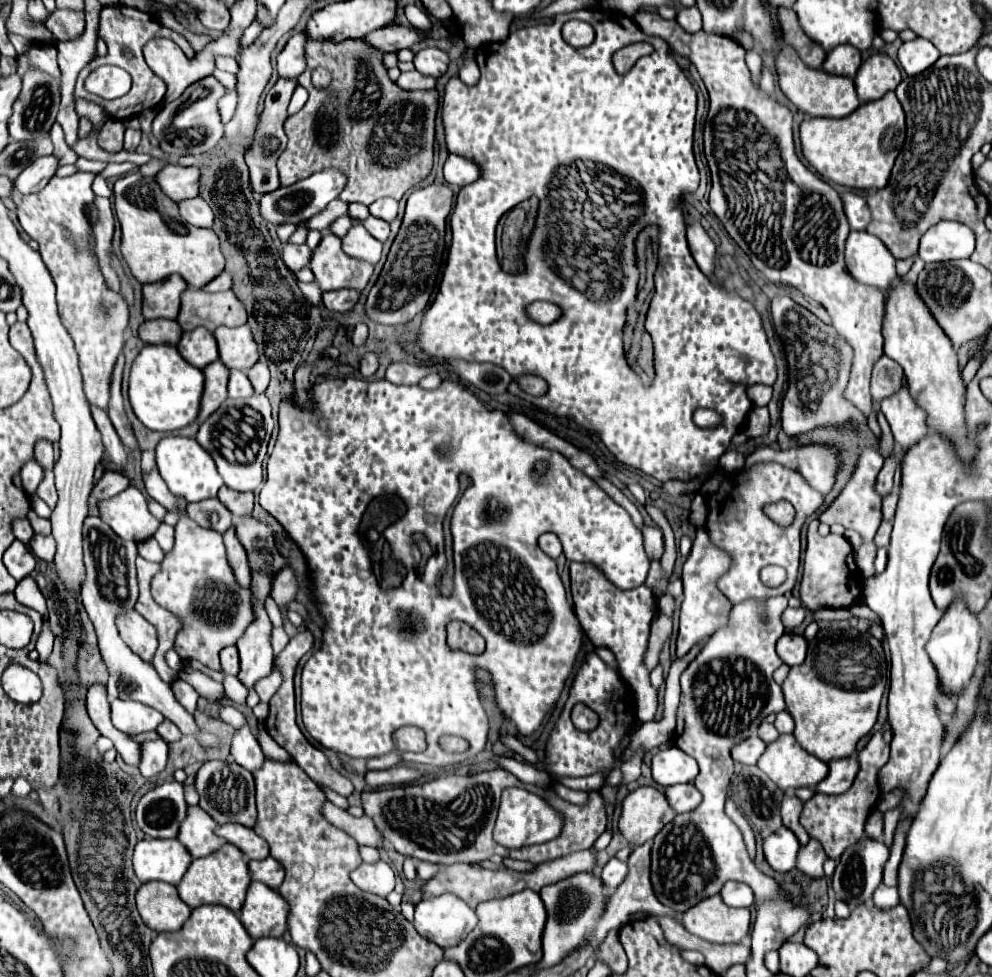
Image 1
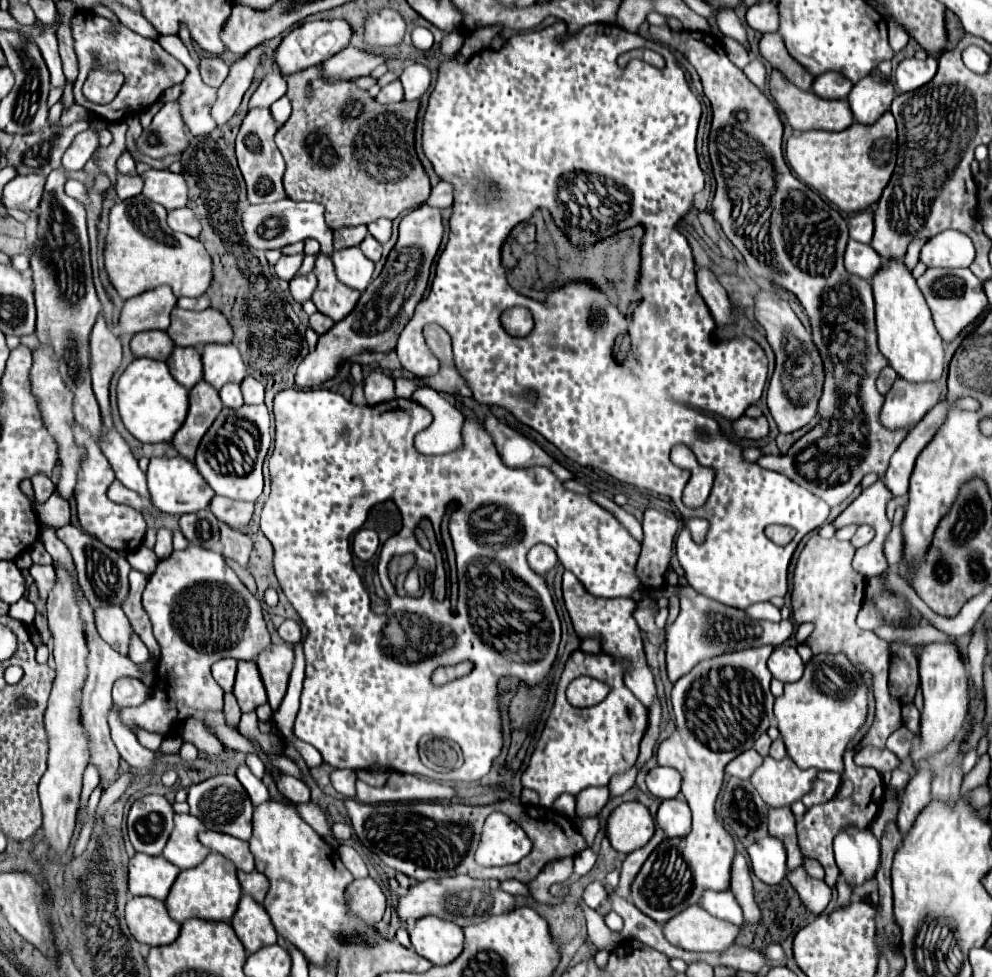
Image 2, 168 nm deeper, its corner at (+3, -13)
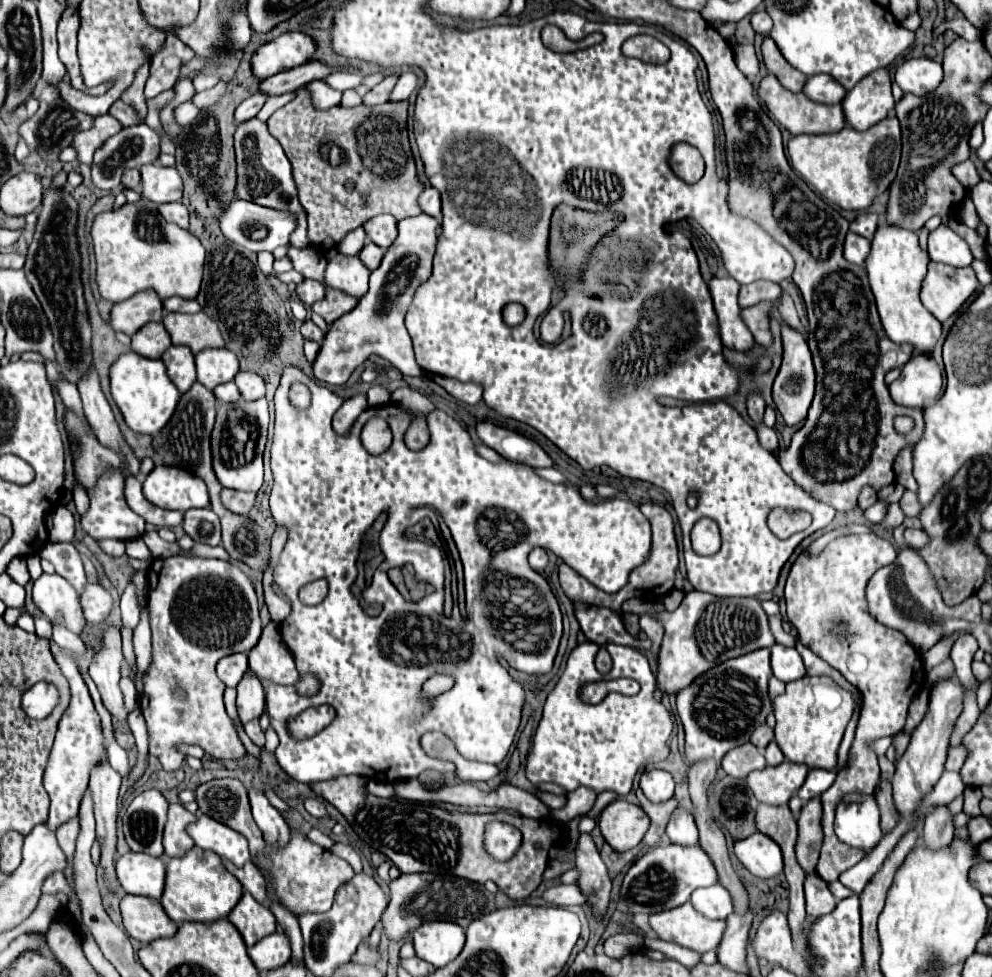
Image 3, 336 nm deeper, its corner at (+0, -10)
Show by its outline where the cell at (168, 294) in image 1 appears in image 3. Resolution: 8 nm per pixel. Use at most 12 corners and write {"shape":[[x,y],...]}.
{"shape":[[153,290],[111,308],[111,328],[133,336],[161,322],[163,302]]}

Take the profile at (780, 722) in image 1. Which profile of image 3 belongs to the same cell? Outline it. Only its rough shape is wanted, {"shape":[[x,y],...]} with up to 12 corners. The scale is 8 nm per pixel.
{"shape":[[775,742],[765,748],[769,766],[777,766],[785,760]]}

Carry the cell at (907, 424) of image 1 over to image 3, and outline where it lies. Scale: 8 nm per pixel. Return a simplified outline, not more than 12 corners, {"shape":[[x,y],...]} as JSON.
{"shape":[[913,354],[889,392],[901,406],[925,408],[940,397],[933,356]]}

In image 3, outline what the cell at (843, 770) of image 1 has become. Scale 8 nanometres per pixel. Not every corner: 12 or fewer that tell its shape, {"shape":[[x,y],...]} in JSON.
{"shape":[[809,770],[797,796],[803,802],[819,798],[837,772]]}

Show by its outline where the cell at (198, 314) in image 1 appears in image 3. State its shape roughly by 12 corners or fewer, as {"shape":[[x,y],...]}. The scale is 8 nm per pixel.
{"shape":[[169,312],[163,326],[173,344],[193,354],[223,348],[219,328],[205,312]]}

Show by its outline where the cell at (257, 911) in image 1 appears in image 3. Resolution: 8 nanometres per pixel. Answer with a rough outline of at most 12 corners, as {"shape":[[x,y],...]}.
{"shape":[[249,892],[227,918],[247,946],[277,926],[269,908]]}

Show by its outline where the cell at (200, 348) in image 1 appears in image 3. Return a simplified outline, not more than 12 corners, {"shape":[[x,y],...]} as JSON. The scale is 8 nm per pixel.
{"shape":[[187,346],[161,356],[167,376],[183,394],[195,382],[195,358]]}

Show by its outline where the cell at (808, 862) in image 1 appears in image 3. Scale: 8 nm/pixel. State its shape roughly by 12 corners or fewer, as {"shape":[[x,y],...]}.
{"shape":[[807,874],[807,914],[821,918],[837,906],[827,882]]}

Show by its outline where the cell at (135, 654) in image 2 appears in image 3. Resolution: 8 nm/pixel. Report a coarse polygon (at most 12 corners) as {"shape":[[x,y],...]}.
{"shape":[[127,584],[121,594],[121,618],[135,628],[139,622],[137,588]]}

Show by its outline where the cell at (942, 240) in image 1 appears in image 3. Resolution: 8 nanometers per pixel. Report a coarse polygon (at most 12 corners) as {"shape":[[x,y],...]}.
{"shape":[[945,224],[929,234],[933,262],[969,266],[973,256],[965,240]]}

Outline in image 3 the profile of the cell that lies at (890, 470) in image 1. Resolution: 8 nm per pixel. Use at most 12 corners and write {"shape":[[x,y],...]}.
{"shape":[[905,448],[895,460],[895,476],[903,488],[917,492],[911,450]]}

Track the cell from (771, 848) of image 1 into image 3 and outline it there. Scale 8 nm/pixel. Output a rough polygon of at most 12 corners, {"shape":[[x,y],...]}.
{"shape":[[761,832],[737,840],[735,856],[757,878],[783,872],[781,848]]}

